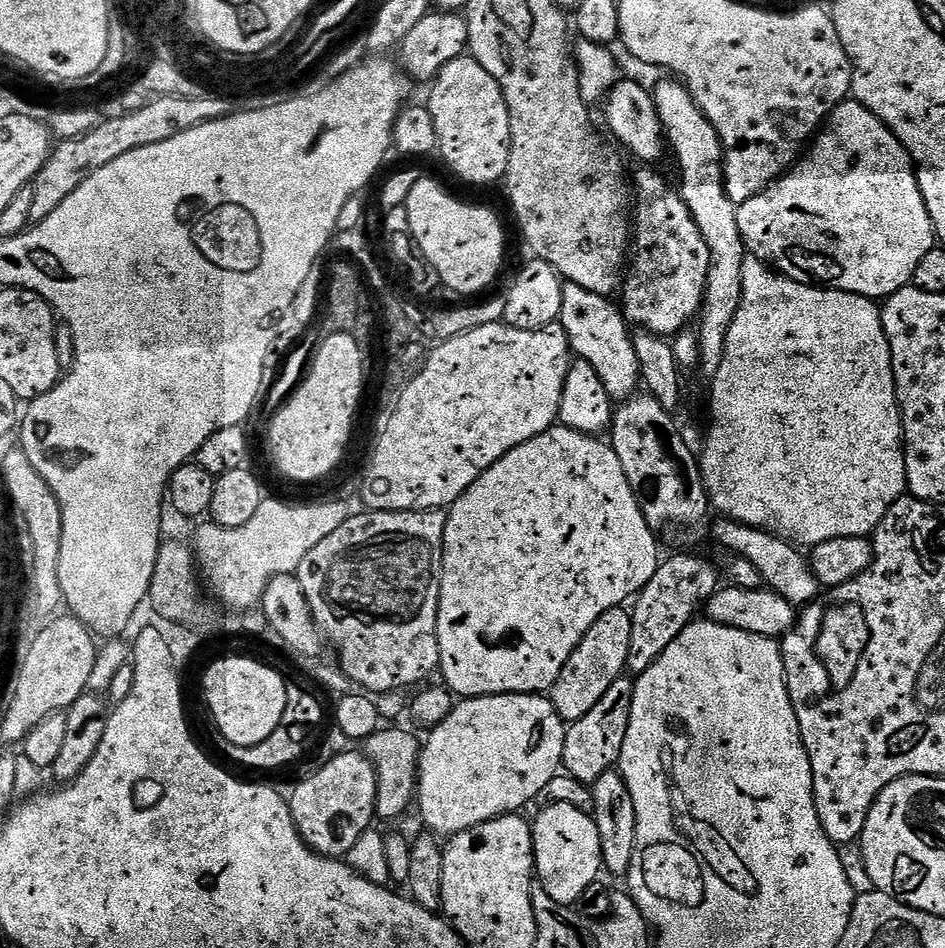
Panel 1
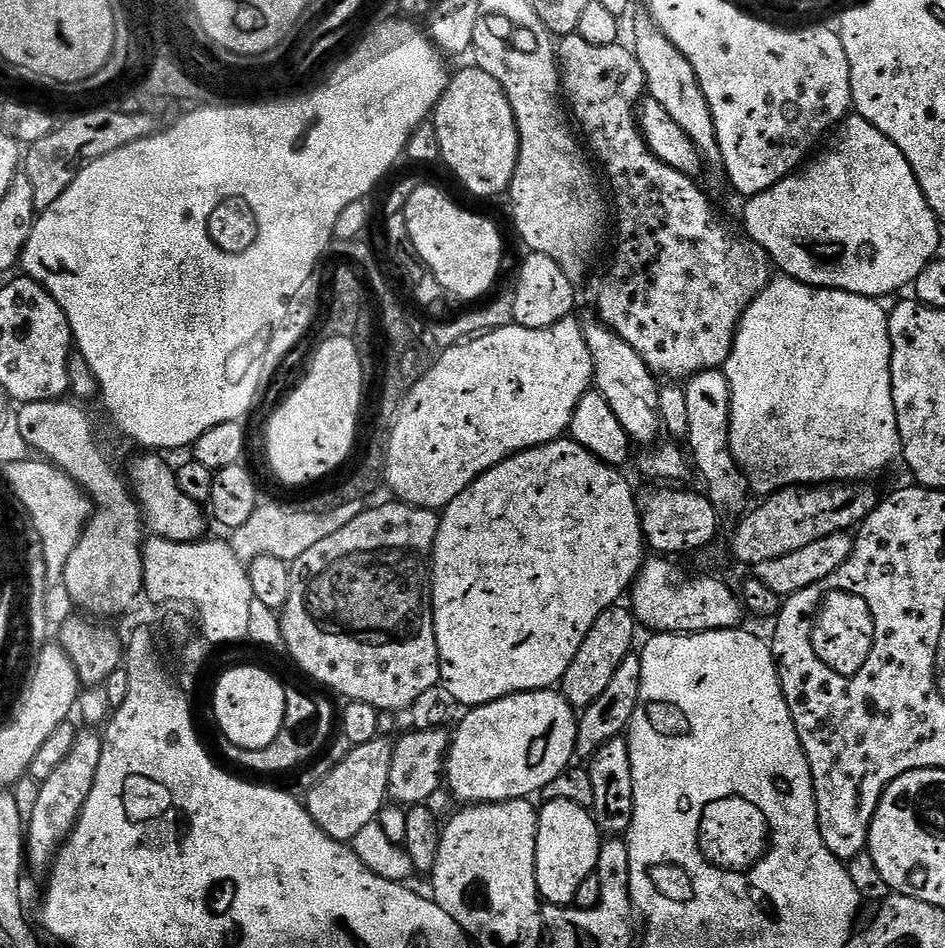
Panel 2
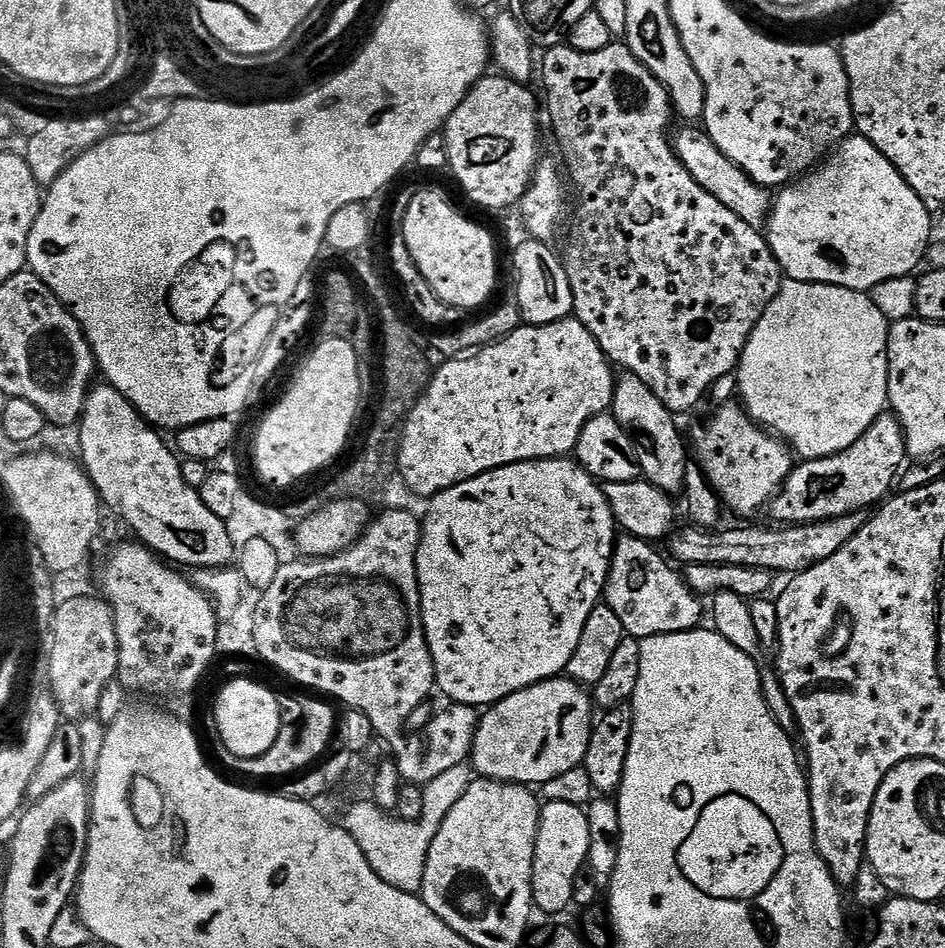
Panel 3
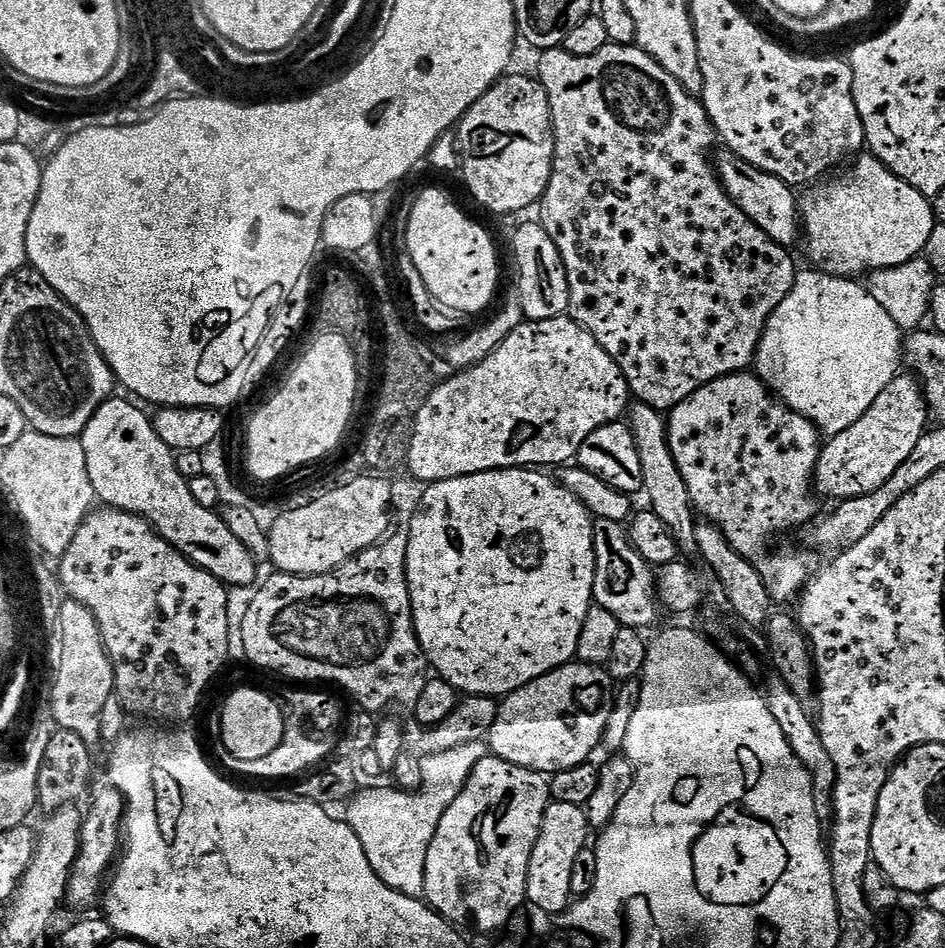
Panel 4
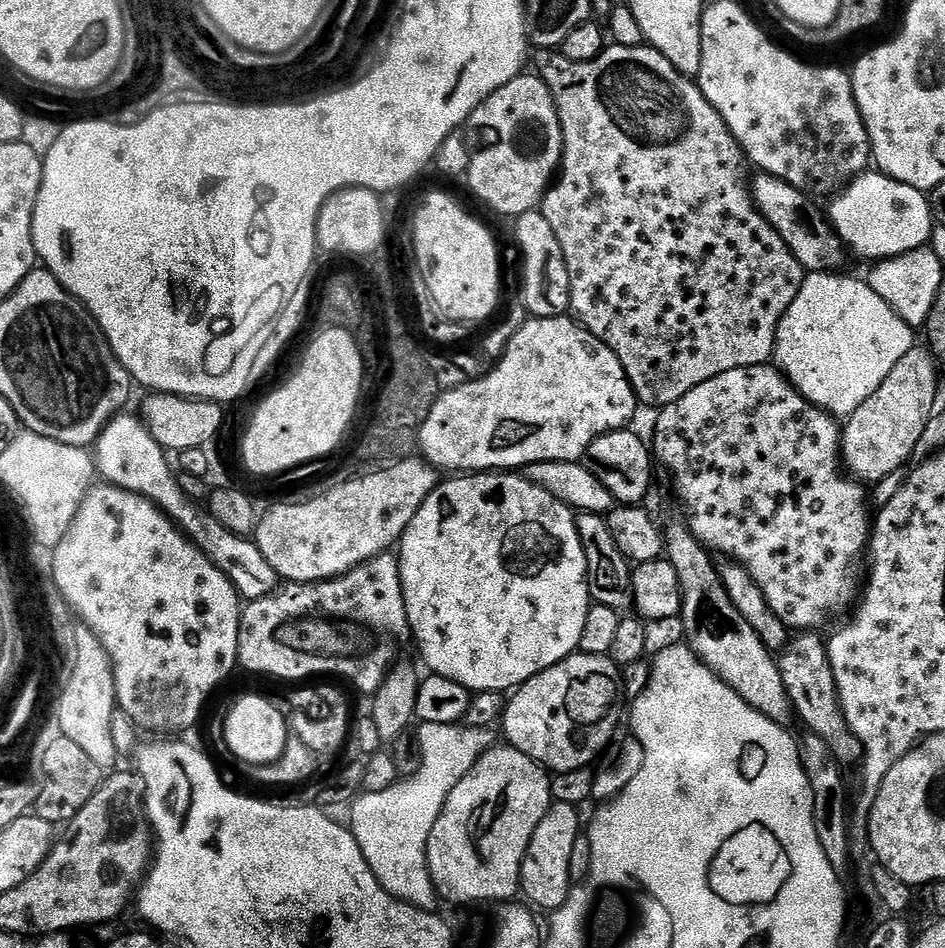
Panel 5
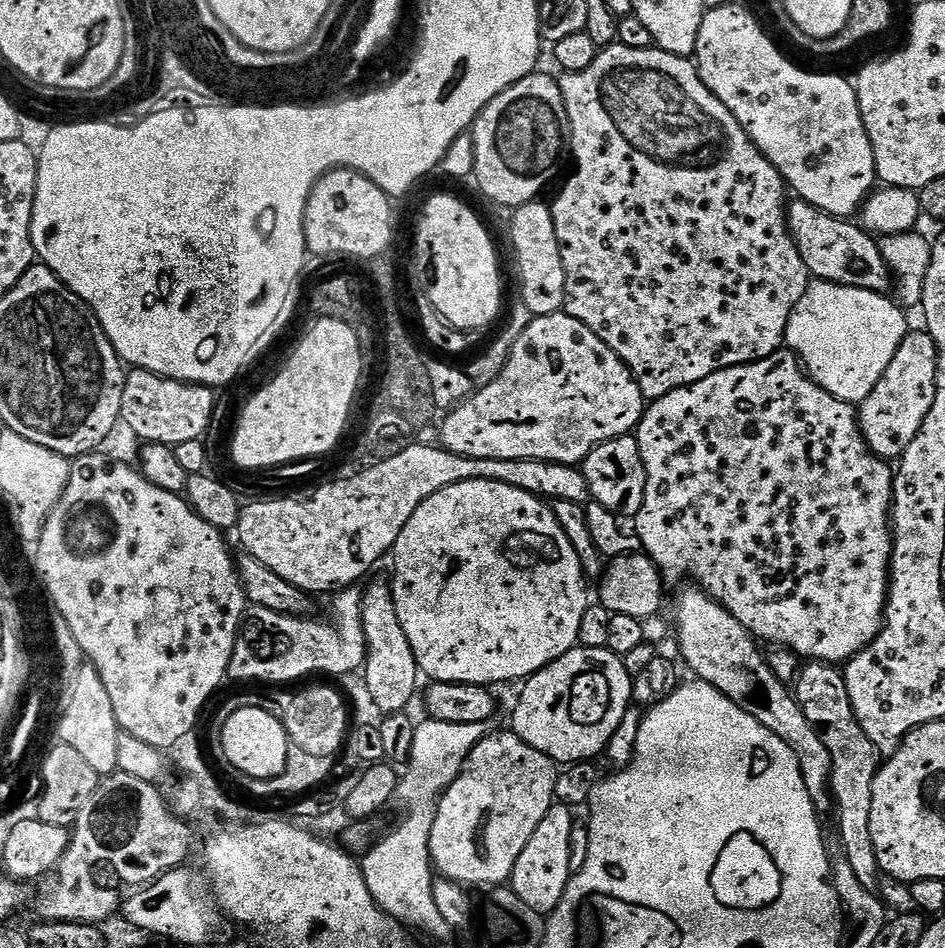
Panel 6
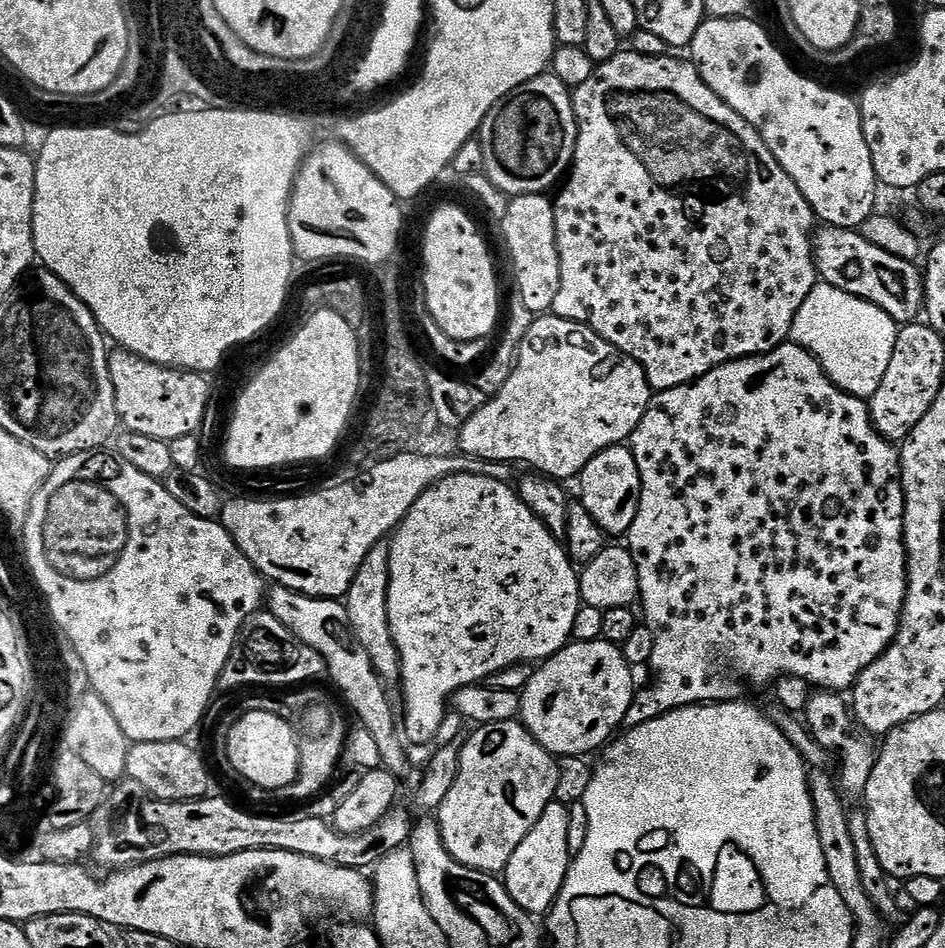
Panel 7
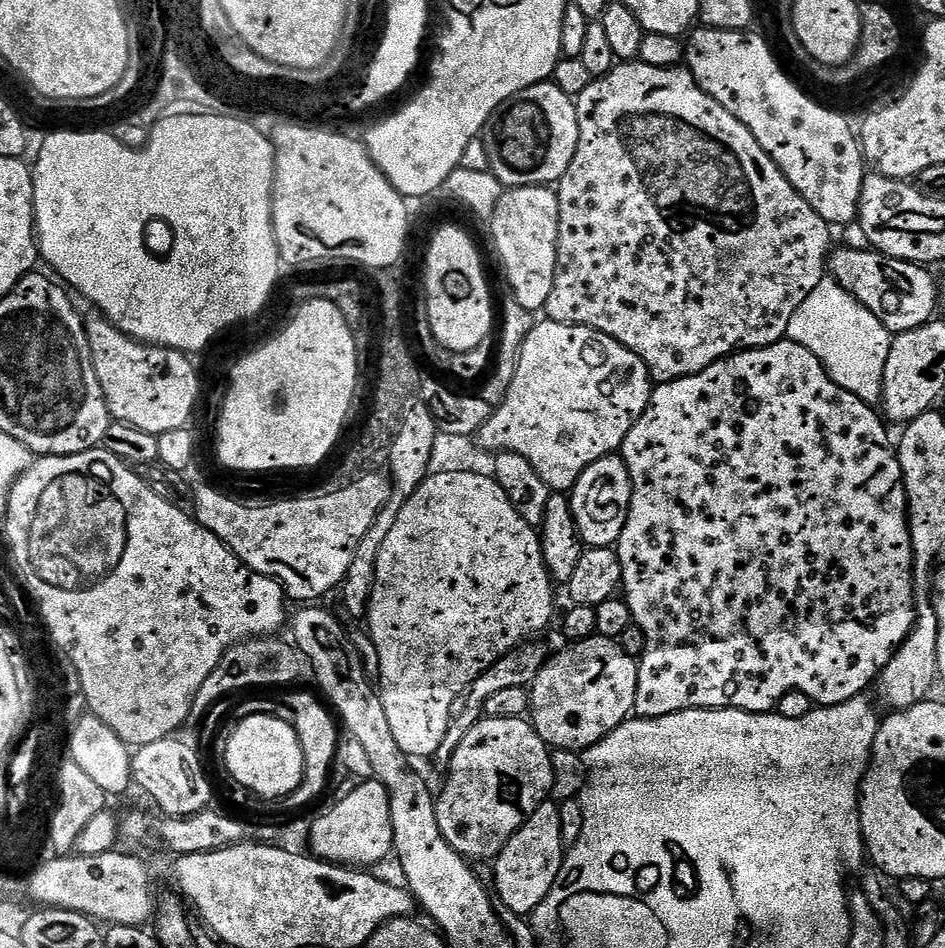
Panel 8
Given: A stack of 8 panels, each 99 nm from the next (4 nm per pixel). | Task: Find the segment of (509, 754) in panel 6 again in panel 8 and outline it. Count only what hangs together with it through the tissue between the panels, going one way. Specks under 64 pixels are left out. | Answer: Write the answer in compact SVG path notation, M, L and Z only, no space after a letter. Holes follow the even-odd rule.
M489 716L479 720L466 734L466 738L462 738L462 746L454 750L450 771L452 773L449 774L444 789L441 792L439 789L436 801L438 826L453 850L473 861L491 861L499 856L506 842L510 842L510 838L534 814L537 806L552 796L554 786L552 752L536 733L535 724L518 716Z

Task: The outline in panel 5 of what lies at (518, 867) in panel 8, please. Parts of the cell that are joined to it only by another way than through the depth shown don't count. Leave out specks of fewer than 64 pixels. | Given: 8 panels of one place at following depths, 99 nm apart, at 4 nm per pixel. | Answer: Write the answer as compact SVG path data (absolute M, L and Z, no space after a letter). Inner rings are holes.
M553 803L546 818L538 822L534 838L530 838L530 846L526 850L526 858L520 871L520 892L533 909L555 910L566 902L573 883L570 878L570 853L574 851L574 842L582 834L580 816L576 812L579 812L577 805Z

